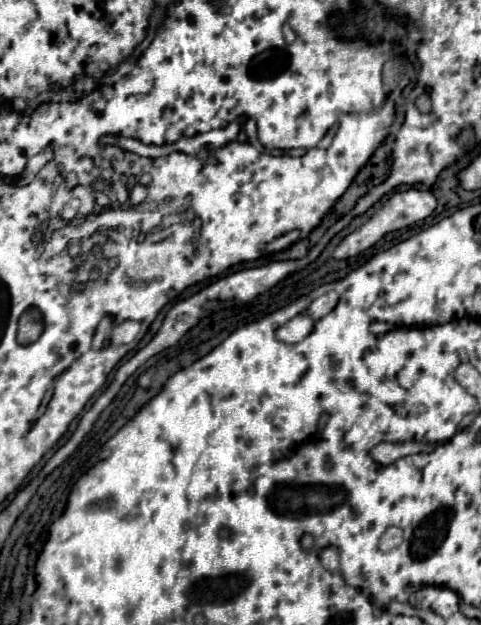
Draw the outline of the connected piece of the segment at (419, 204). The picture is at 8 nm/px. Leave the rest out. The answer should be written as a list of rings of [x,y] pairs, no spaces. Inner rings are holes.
[[[410,188],[410,190],[404,190],[404,192],[396,192],[396,194],[392,194],[392,196],[388,198],[388,202],[386,202],[380,210],[376,210],[376,214],[374,214],[360,230],[348,234],[348,236],[336,246],[334,258],[346,260],[346,258],[358,256],[358,254],[364,252],[366,248],[372,248],[372,246],[374,246],[382,236],[386,236],[388,232],[394,232],[394,230],[400,230],[400,228],[406,228],[406,226],[412,226],[412,224],[416,224],[416,222],[426,220],[426,218],[434,212],[434,208],[436,208],[436,198],[434,198],[432,192],[428,192],[428,190],[414,190],[414,188]]]

